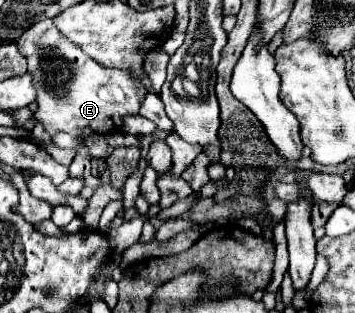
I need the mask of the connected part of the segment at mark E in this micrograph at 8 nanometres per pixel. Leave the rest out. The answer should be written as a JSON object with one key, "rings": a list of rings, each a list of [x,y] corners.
{"rings":[[[44,19],[26,29],[16,43],[20,53],[28,59],[28,73],[34,77],[38,103],[34,117],[42,121],[50,135],[64,131],[72,137],[86,139],[92,133],[116,133],[122,129],[122,115],[136,115],[140,101],[148,93],[134,83],[126,71],[106,69],[90,59],[76,43],[56,31],[52,19]]]}

